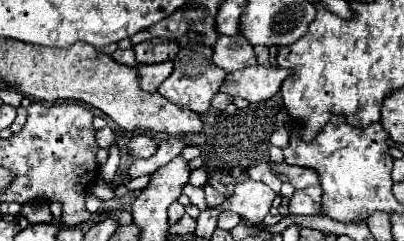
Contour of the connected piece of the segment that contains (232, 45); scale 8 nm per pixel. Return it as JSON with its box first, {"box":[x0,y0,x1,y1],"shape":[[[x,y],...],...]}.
{"box":[214,37,256,73],"shape":[[[218,37],[214,45],[214,63],[222,67],[226,73],[246,69],[250,65],[256,65],[256,55],[252,45],[242,37]]]}

